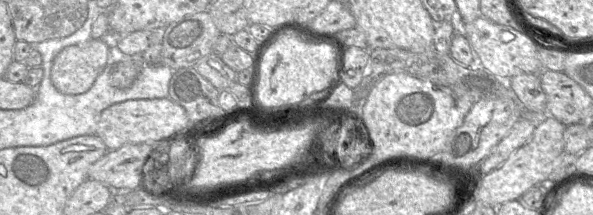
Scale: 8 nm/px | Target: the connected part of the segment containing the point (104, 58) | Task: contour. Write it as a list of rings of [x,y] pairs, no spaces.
[[[101,39],[64,48],[54,58],[51,82],[64,95],[87,92],[111,64],[111,49]]]

